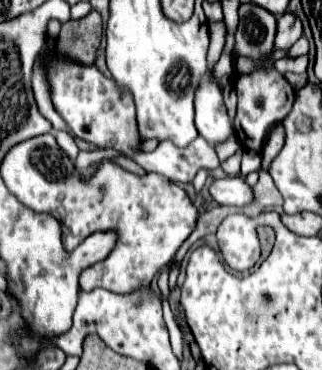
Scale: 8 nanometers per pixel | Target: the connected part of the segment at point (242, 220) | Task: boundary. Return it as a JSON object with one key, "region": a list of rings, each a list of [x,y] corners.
{"region":[[[229,215],[217,229],[219,249],[225,263],[235,271],[251,269],[261,255],[257,225],[247,215]]]}

